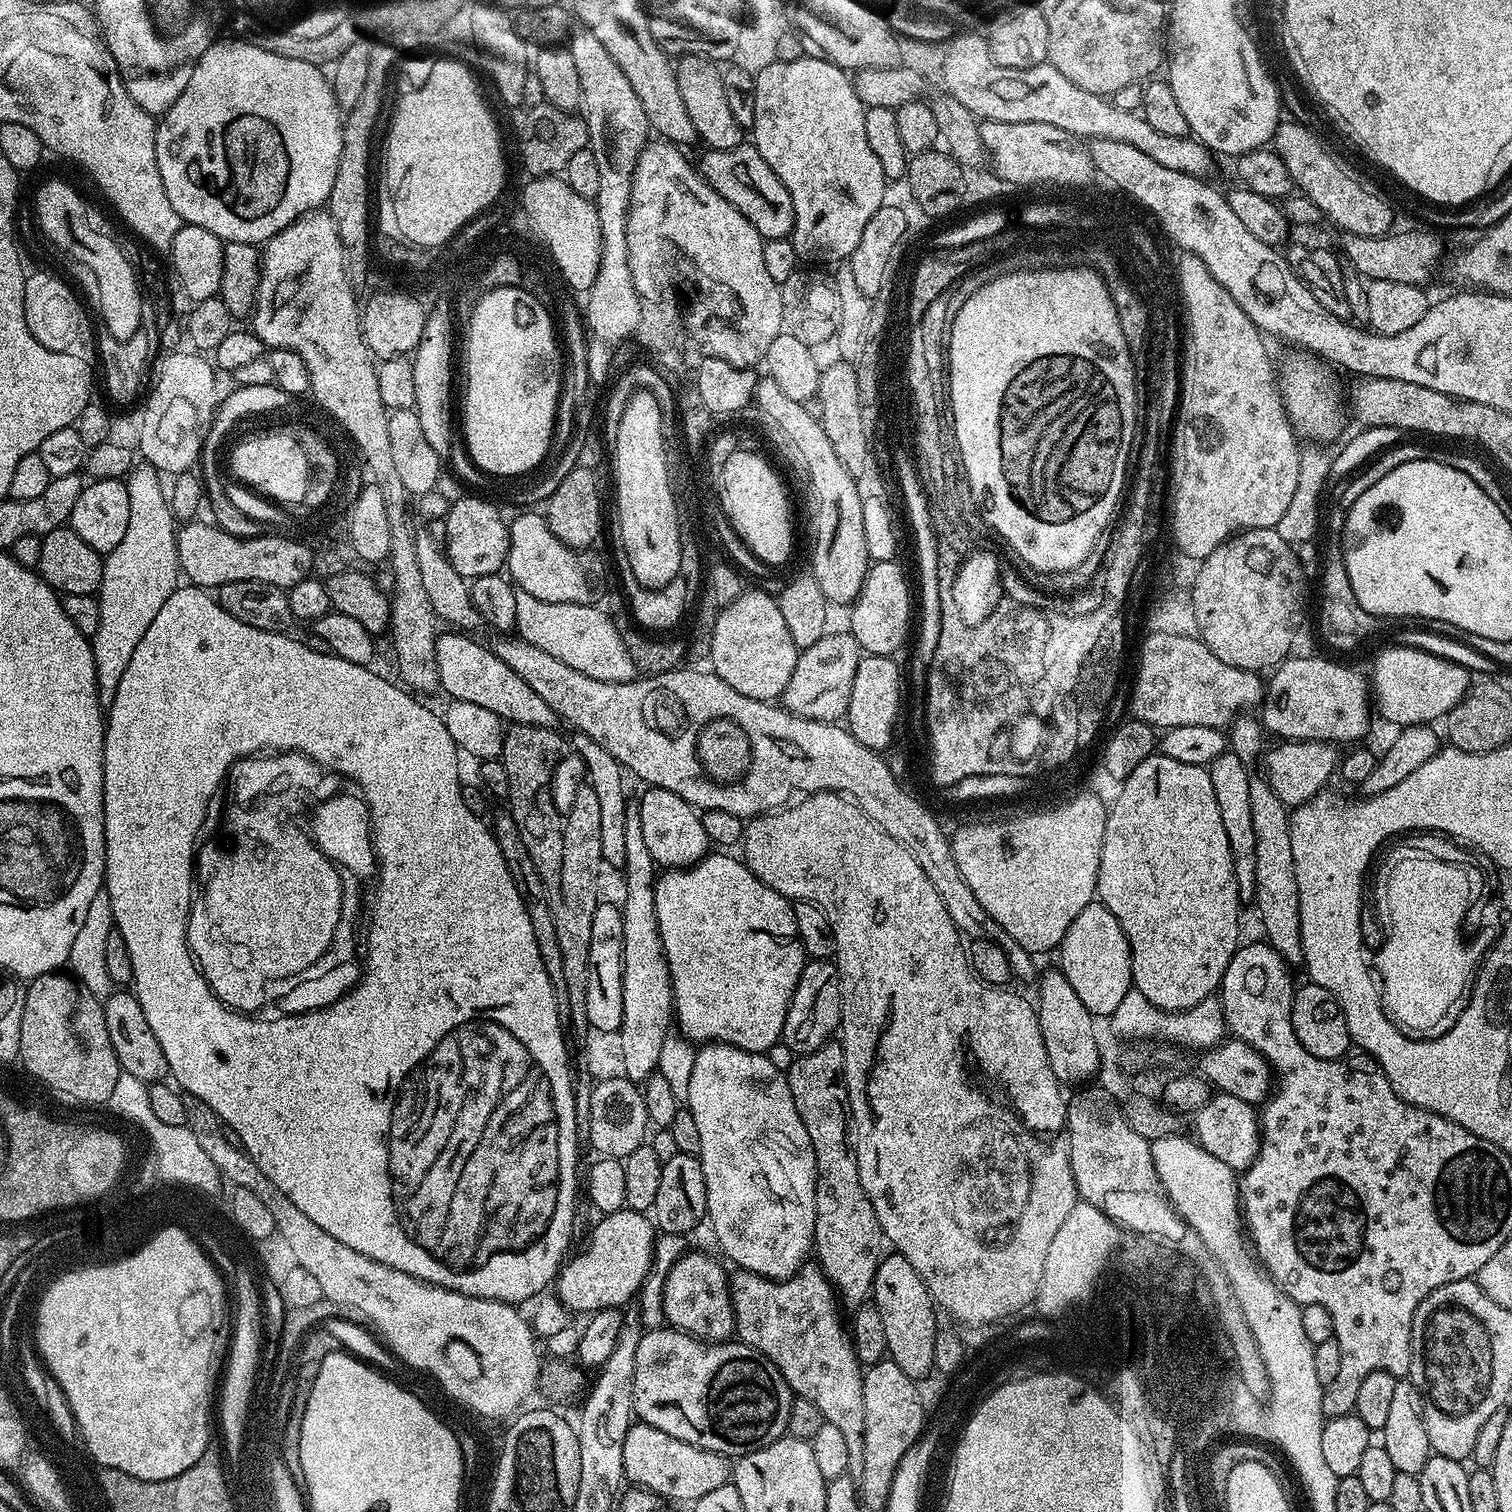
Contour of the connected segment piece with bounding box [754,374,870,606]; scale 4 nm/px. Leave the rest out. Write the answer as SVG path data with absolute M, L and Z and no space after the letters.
M767 374L761 375L756 381L756 394L754 397L754 408L757 408L768 420L776 423L776 428L796 447L798 455L804 459L804 464L808 467L808 484L812 487L812 492L816 495L816 549L812 552L811 575L816 577L818 586L822 586L822 594L833 605L851 605L856 596L862 590L864 579L870 567L868 551L866 550L866 534L862 534L862 502L864 496L858 485L857 477L850 474L850 470L842 464L841 458L834 452L834 442L826 438L826 430L821 426L819 419L811 415L806 410L803 402L788 397L778 387L778 382Z

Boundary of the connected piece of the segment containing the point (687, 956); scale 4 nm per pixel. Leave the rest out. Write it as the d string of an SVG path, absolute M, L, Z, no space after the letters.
M716 850L699 860L697 864L691 864L689 868L673 868L665 871L655 881L656 886L656 913L658 914L658 930L662 938L662 946L666 954L666 962L672 979L672 1002L674 1005L674 1024L688 1040L700 1040L696 1042L719 1042L732 1044L735 1048L741 1048L747 1052L767 1053L768 1049L781 1043L786 1022L786 1010L790 1006L790 998L798 986L798 978L802 974L806 957L804 947L798 934L798 922L794 922L793 901L788 900L782 894L770 890L755 874L753 874L743 859L732 857Z

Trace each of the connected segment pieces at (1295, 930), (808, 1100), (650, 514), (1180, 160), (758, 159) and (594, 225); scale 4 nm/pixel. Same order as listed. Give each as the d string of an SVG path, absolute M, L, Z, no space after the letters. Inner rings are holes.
M1244 714L1232 721L1230 725L1230 751L1242 758L1250 778L1250 814L1254 818L1256 845L1254 852L1254 874L1256 878L1256 898L1254 907L1260 915L1260 924L1264 927L1267 943L1290 966L1303 965L1306 960L1306 946L1302 942L1300 925L1300 895L1298 894L1298 874L1294 870L1294 850L1290 850L1289 805L1283 804L1268 784L1268 777L1261 774L1262 768L1257 761L1265 751L1265 729L1261 721ZM1256 760L1256 764L1255 764Z
M829 1042L810 1054L796 1056L792 1065L787 1068L786 1075L790 1094L794 1098L794 1106L798 1106L798 1118L802 1118L802 1126L806 1126L806 1134L810 1134L816 1159L814 1260L835 1288L839 1303L845 1309L848 1307L848 1310L855 1310L869 1303L874 1274L886 1252L886 1241L884 1232L880 1229L878 1214L874 1206L870 1206L870 1198L866 1190L862 1190L862 1178L858 1174L856 1154L850 1143L850 1109L848 1087L844 1081L844 1048L839 1042Z
M636 390L624 403L621 422L616 428L616 453L612 456L612 468L616 471L616 520L620 523L620 544L628 559L627 571L634 574L638 582L647 588L664 588L679 574L682 559L682 545L679 541L679 516L676 513L676 499L672 494L671 482L664 472L668 452L664 447L666 425L659 420L654 394Z
M969 34L953 36L947 41L946 48L943 91L958 98L958 102L962 102L962 106L981 122L1042 122L1046 126L1058 126L1058 130L1066 130L1077 138L1088 136L1089 141L1126 142L1142 150L1142 154L1150 154L1154 162L1170 170L1201 178L1211 177L1214 156L1206 145L1191 135L1158 134L1139 111L1118 109L1111 99L1090 94L1090 90L1082 90L1082 86L1074 86L1070 78L1058 74L1053 64L1045 62L1029 68L998 66L998 62L992 60L984 36L979 39L972 39Z
M742 142L730 150L704 150L698 160L698 171L714 189L758 234L765 240L786 240L791 237L794 226L794 202L790 202L790 190L782 186L778 174L766 166L766 158L758 154L755 144Z
M559 175L537 176L529 179L528 193L525 197L525 204L528 205L528 212L531 213L537 228L540 228L545 239L548 240L553 253L556 255L558 270L562 274L569 289L573 293L584 294L591 288L594 278L598 278L598 266L602 262L602 226L598 226L598 210L593 201L581 198Z

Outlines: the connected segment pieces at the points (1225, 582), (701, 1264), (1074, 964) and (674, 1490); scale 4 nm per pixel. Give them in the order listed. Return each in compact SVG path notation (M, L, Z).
M1251 528L1248 532L1237 532L1227 542L1219 544L1201 562L1197 581L1194 582L1192 588L1194 615L1198 620L1199 639L1203 640L1204 645L1214 654L1218 654L1218 658L1222 658L1222 662L1226 662L1235 668L1241 668L1247 672L1257 674L1263 673L1263 668L1268 668L1267 670L1275 669L1281 662L1289 659L1290 642L1293 641L1294 634L1297 633L1298 628L1306 624L1304 611L1308 608L1308 580L1304 577L1304 573L1306 573L1306 568L1301 564L1299 558L1296 557L1293 545L1282 542L1282 538L1278 538L1275 528Z
M685 1251L684 1257L668 1271L662 1306L665 1321L671 1327L678 1332L689 1332L699 1340L724 1342L735 1333L729 1273L724 1273L723 1266L704 1252Z
M1088 904L1086 910L1082 910L1082 914L1070 922L1070 930L1066 930L1058 949L1059 956L1058 968L1074 986L1079 1001L1096 1018L1111 1017L1112 1012L1118 1010L1118 1002L1133 991L1132 955L1128 939L1118 918L1114 918L1104 904Z
M633 1422L629 1426L622 1447L624 1480L629 1485L643 1488L658 1496L661 1501L688 1500L694 1502L710 1490L729 1483L732 1479L733 1461L714 1450L702 1450L682 1442L682 1438L670 1438L670 1434L649 1424Z

